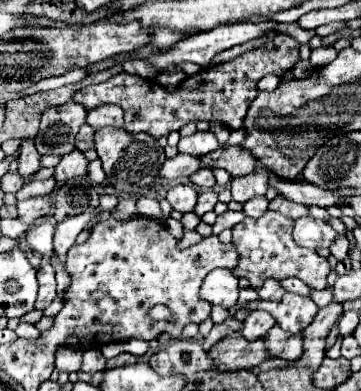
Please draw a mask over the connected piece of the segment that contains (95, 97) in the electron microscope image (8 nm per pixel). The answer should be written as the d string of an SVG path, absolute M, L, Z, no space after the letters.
M280 34L268 46L260 46L256 50L250 50L250 52L234 58L232 62L204 68L202 72L198 72L194 76L188 76L184 82L178 84L176 92L168 92L164 86L160 86L154 80L146 80L140 76L132 76L128 72L120 72L102 84L86 86L72 100L82 104L86 110L98 108L102 104L118 104L124 110L124 120L126 120L124 130L130 134L148 132L150 136L160 138L160 136L168 136L172 130L180 130L188 122L196 122L196 120L220 122L220 124L236 130L242 126L248 106L250 106L252 98L256 98L256 94L258 94L258 88L256 88L258 80L266 74L282 76L286 70L294 68L294 64L300 60L298 48L300 48L300 44L292 36Z

